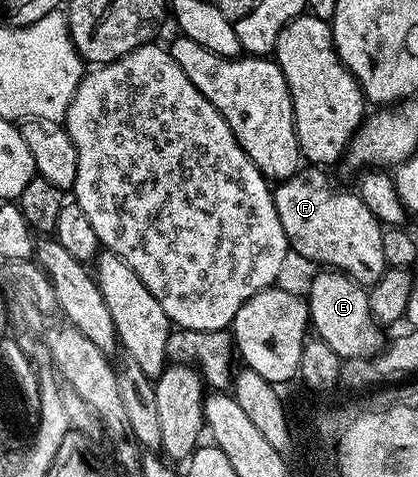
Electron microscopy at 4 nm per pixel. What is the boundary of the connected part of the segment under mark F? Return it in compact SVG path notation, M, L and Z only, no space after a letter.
M302 168L272 187L279 224L283 224L283 232L294 255L298 254L309 262L318 262L318 267L348 274L361 286L371 288L387 268L383 260L383 223L373 215L371 208L367 208L367 204L363 204L360 194L352 189L340 190L325 174L328 173L321 168Z

